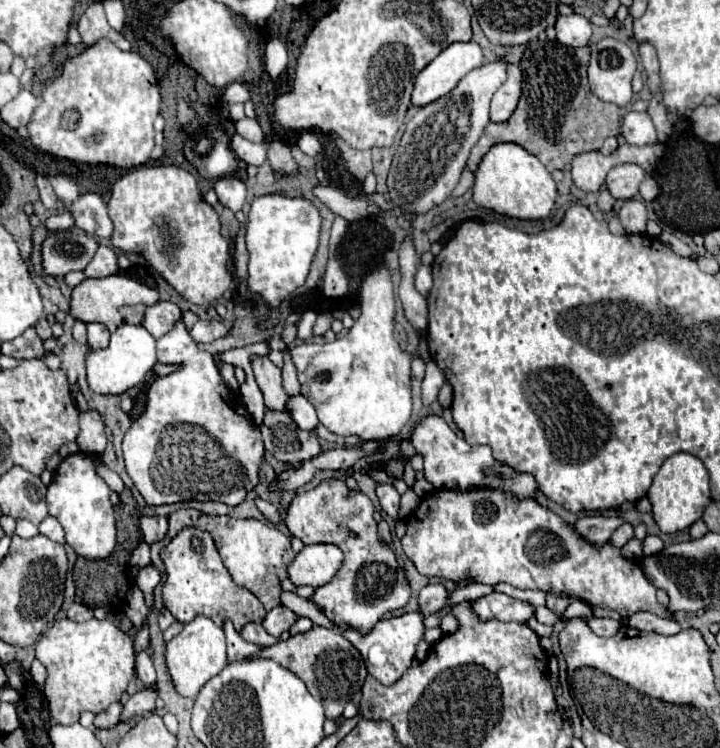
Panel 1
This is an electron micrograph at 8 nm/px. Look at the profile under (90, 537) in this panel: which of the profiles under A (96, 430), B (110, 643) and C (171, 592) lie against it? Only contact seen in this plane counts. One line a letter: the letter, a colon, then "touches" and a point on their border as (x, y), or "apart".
A: touches (89, 453)
B: apart
C: apart

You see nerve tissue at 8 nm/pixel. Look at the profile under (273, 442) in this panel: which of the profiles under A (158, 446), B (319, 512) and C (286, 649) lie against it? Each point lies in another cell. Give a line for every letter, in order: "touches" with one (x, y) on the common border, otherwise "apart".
A: touches (262, 439)
B: apart
C: apart

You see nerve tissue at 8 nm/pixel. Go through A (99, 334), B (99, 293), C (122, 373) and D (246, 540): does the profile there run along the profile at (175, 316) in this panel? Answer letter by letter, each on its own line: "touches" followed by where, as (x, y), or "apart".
A: apart
B: touches (147, 308)
C: touches (148, 331)
D: apart

